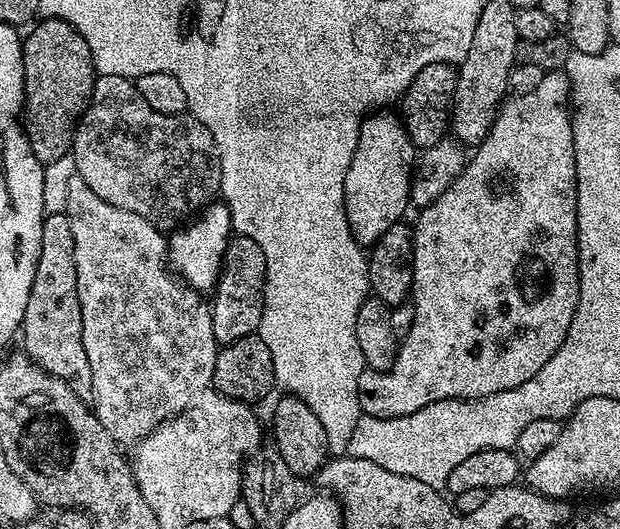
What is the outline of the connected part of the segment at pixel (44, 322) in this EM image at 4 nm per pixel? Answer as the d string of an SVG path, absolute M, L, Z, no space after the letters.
M48 211L41 230L41 254L37 258L37 270L33 274L33 286L29 290L29 302L23 315L22 351L37 366L49 374L61 378L77 395L90 397L93 386L93 370L89 370L89 358L85 354L85 342L81 340L81 298L77 298L77 262L73 262L73 226L66 211Z

